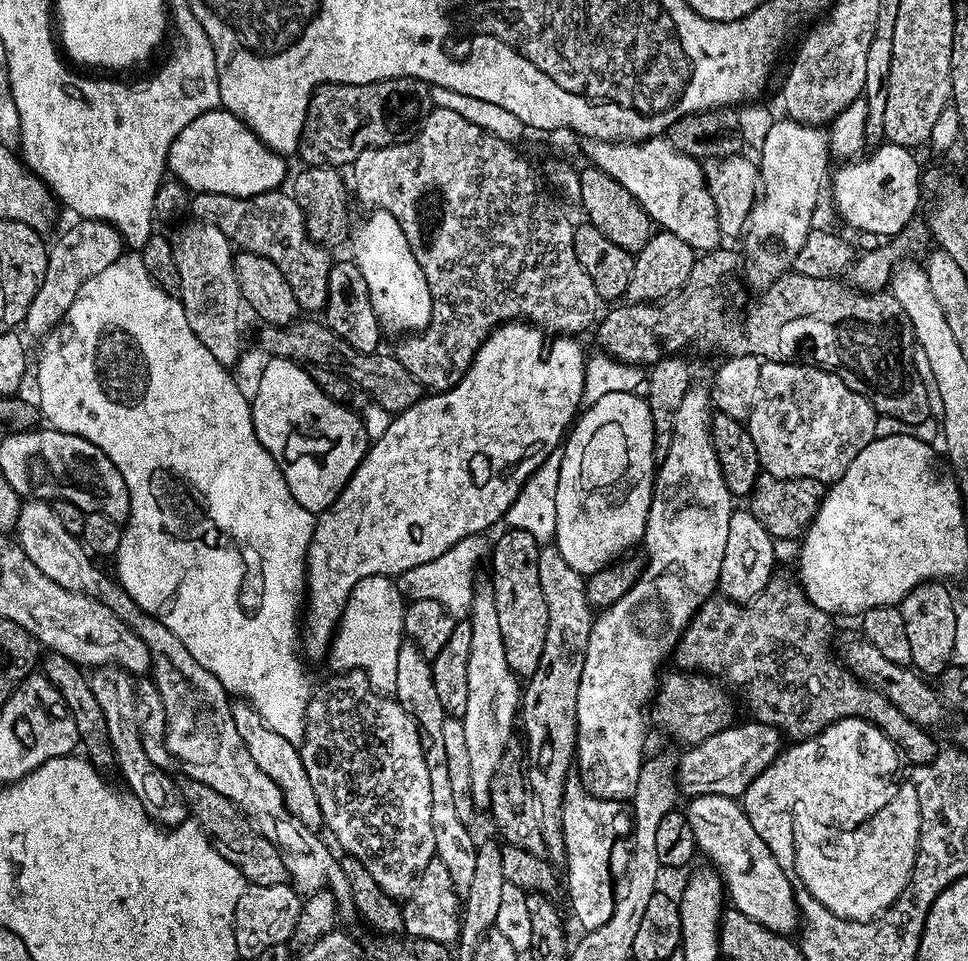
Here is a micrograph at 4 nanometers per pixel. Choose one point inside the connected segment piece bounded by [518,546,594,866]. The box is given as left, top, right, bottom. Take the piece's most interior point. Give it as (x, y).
(549, 699)

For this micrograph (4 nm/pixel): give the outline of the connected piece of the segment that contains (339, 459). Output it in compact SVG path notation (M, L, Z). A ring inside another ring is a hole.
M272 358L260 372L260 381L256 384L256 393L251 393L252 421L258 434L258 442L274 458L290 486L290 494L307 512L319 514L326 512L336 501L346 482L354 474L370 447L370 435L364 429L353 409L334 402L312 380L311 371L295 360Z

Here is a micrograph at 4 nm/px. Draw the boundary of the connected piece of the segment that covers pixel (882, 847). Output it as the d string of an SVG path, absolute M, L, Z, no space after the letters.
M915 783L876 816L872 828L856 836L840 836L832 844L800 844L800 873L795 877L826 910L843 920L875 920L908 885L916 865L920 837L920 796Z

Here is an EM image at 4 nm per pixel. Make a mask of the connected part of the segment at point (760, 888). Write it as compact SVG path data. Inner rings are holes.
M693 796L687 803L686 815L694 830L696 847L712 859L709 860L711 867L720 873L731 907L735 911L746 914L746 918L754 918L754 922L766 926L766 930L781 934L792 934L792 931L795 933L802 924L800 907L796 905L796 888L785 865L775 860L770 846L766 846L764 837L758 834L758 830L754 830L754 826L750 826L749 816L744 813L743 807L730 796Z

